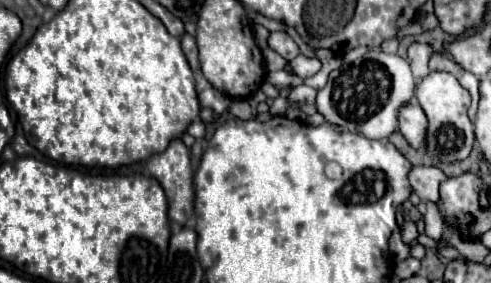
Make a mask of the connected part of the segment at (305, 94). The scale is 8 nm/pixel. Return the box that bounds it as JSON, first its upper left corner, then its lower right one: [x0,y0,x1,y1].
[289,84,317,104]

